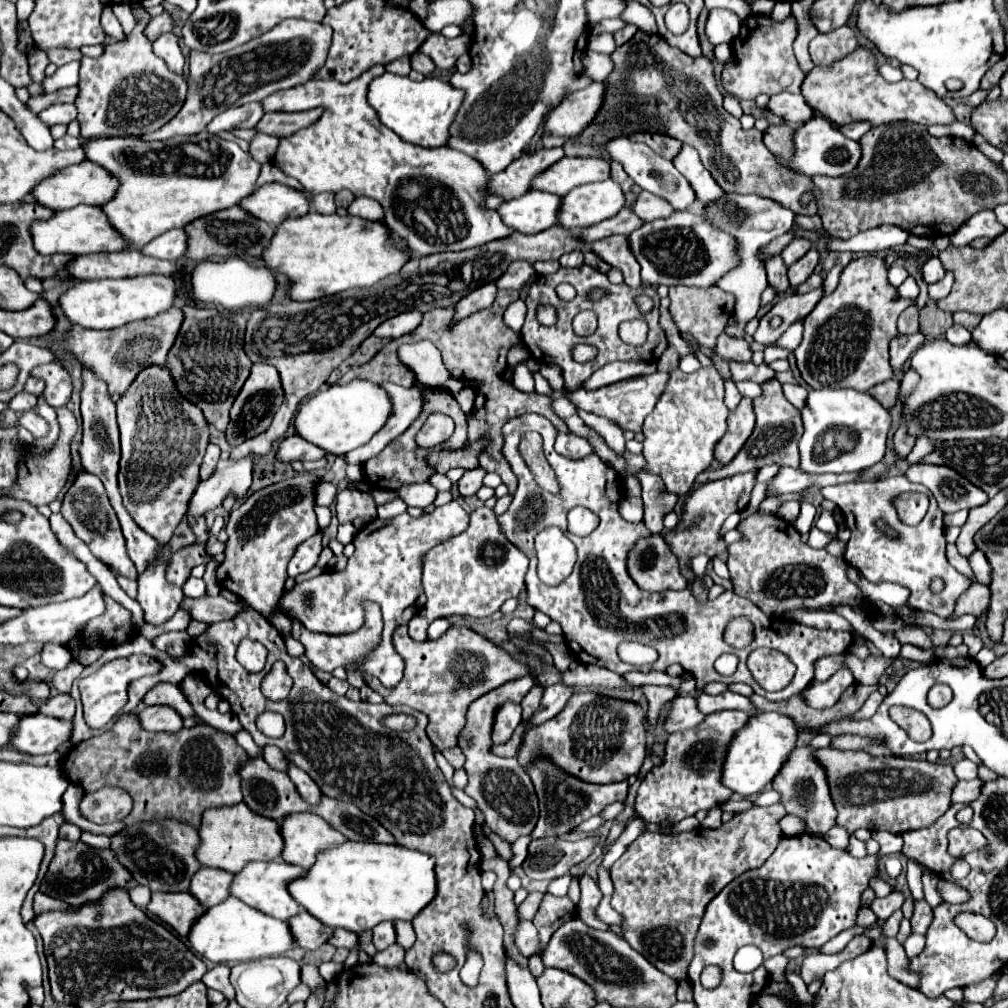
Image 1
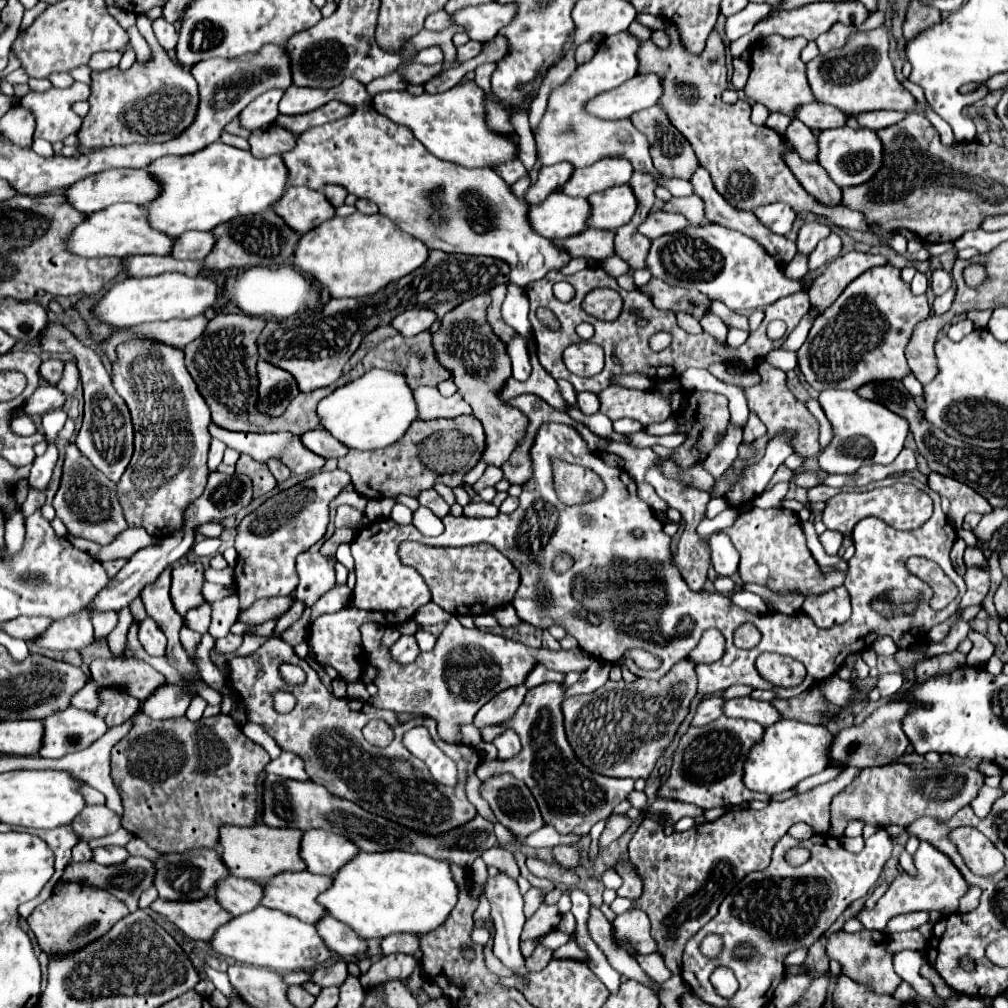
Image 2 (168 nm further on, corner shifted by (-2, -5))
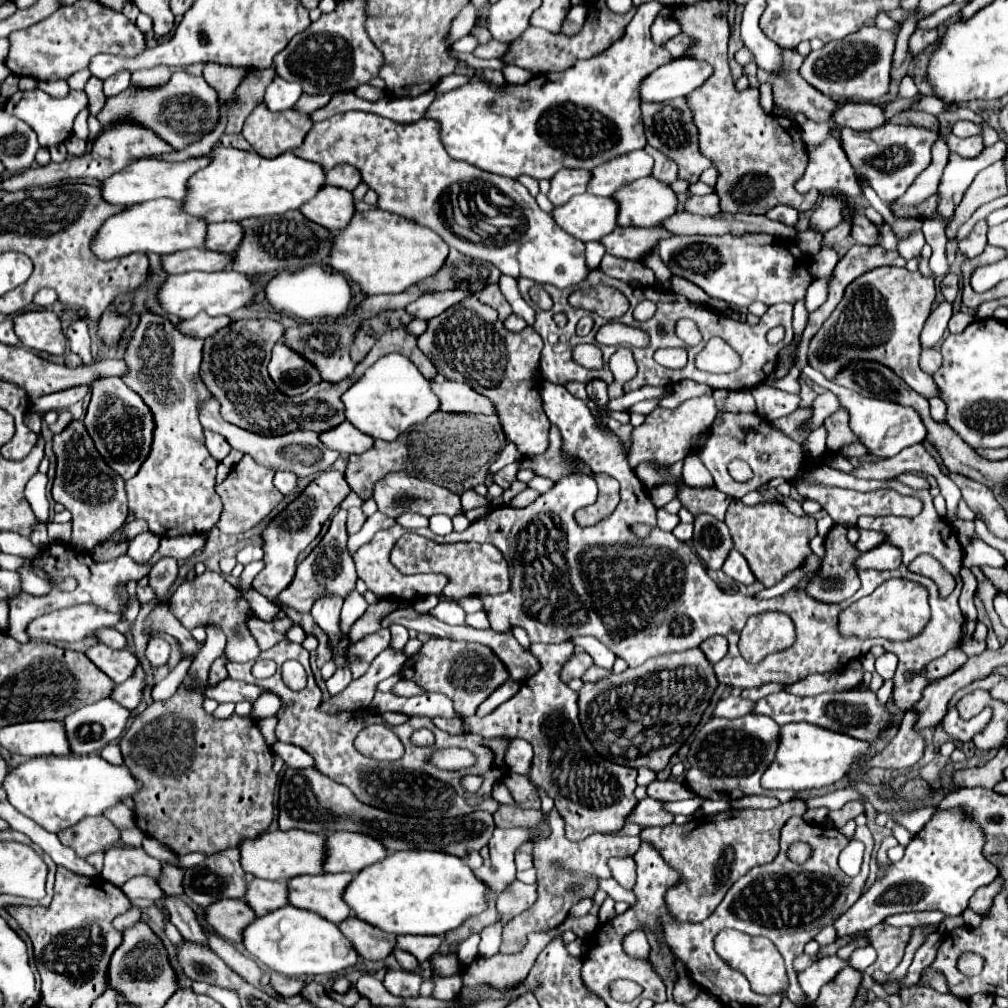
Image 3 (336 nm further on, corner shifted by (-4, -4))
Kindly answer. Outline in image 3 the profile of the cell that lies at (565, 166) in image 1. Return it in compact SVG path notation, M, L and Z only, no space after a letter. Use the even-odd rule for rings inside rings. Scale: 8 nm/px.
M644 150L628 152L626 156L616 156L610 164L602 164L594 168L590 180L590 194L596 196L612 196L624 184L630 184L638 178L652 174L654 160Z

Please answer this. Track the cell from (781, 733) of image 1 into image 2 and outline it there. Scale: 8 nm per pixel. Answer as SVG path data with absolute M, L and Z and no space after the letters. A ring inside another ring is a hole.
M780 719L766 727L762 739L750 749L744 763L744 785L760 793L782 793L798 781L822 771L828 765L828 745L832 735L824 725L810 725L794 719Z

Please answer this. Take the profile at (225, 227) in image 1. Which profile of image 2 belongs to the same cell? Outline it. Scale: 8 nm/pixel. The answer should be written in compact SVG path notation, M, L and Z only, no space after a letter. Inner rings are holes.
M264 211L258 215L244 215L226 221L212 229L216 239L212 253L204 259L204 269L208 271L228 271L228 269L246 269L246 267L272 267L284 265L292 259L292 251L296 241L300 239L298 233L288 229L288 225L272 211Z

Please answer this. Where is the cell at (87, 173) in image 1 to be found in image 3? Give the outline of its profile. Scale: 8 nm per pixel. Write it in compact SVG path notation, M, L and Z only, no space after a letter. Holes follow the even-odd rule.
M210 156L190 158L184 162L166 162L166 160L138 160L130 164L130 168L124 168L122 172L110 176L110 180L102 182L102 196L110 204L140 204L154 198L174 198L182 200L188 194L188 180L198 168L206 168L210 164Z

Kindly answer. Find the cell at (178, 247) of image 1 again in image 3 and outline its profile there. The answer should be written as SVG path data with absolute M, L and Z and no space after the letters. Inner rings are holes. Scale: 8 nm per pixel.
M240 222L210 224L206 236L206 248L216 252L236 252L242 238L244 238L244 228Z

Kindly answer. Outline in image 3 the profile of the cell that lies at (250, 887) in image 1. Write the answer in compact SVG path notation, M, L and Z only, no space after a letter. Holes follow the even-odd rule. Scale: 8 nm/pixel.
M350 872L296 876L288 882L290 904L318 912L326 916L330 922L340 924L352 916L350 906L342 898L352 878L354 876Z

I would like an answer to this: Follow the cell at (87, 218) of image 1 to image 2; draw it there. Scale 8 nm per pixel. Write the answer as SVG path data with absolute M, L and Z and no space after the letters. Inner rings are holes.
M118 203L88 215L66 239L66 249L78 257L126 257L126 255L168 255L172 239L156 233L146 221L146 209L140 205Z

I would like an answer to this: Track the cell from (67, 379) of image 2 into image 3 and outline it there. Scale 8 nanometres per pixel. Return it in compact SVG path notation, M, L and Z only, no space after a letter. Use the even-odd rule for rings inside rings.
M84 318L74 320L70 324L68 340L70 340L70 350L80 354L84 364L90 364L92 362L92 356L90 356L90 336L88 336L88 324L86 324Z

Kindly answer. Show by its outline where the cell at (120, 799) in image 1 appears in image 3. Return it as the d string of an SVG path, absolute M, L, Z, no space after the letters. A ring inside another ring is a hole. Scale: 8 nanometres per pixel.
M94 816L80 820L78 824L58 832L58 838L64 846L72 848L76 856L86 858L94 852L104 852L108 846L120 840L118 828L106 816Z

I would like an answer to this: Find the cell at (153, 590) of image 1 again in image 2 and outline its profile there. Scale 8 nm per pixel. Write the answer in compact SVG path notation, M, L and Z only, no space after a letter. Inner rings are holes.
M146 617L144 621L138 623L140 631L138 631L138 639L144 645L144 649L150 655L164 655L166 651L166 637L164 631L160 629L158 621L154 621L152 617Z

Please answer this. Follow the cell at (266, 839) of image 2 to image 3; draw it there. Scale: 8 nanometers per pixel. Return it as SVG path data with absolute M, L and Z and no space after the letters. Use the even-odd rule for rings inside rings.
M274 830L258 836L256 840L244 840L240 844L242 854L242 866L246 872L254 874L256 878L274 880L274 882L288 882L302 874L322 874L324 872L324 860L326 860L326 838L314 832L302 832L302 830Z

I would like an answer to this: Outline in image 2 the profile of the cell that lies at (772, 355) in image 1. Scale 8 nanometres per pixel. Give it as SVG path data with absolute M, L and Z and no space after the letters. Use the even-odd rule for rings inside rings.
M804 317L800 323L798 323L798 327L786 337L786 341L782 343L782 347L780 349L784 349L784 351L798 351L800 347L802 347L802 341L806 339L806 335L808 335L808 331L810 331L810 319L808 317Z

